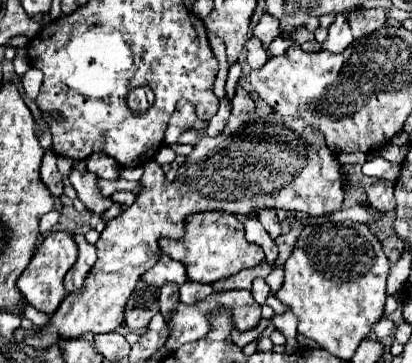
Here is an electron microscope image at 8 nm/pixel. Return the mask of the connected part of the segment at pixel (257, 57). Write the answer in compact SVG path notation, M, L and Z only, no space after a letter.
M250 37L250 39L248 39L248 43L246 43L246 51L248 51L248 55L246 55L246 63L248 63L252 69L260 69L260 67L268 61L268 53L266 53L262 41L256 39L256 37Z

